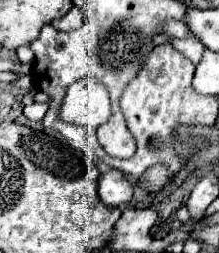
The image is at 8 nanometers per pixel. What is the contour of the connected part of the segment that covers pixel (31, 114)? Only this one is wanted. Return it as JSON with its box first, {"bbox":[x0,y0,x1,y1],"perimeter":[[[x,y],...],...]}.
{"bbox":[23,102,49,121],"perimeter":[[[33,102],[31,105],[24,106],[23,114],[32,121],[41,121],[48,108],[49,105],[46,103]]]}

